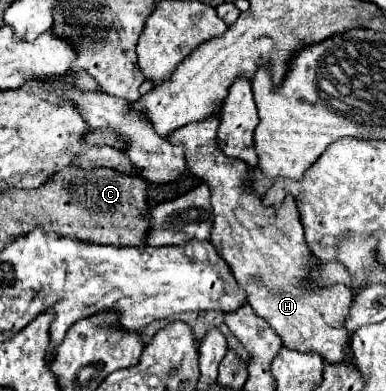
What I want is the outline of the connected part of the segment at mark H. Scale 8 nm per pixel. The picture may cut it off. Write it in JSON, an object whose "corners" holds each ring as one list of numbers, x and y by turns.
{"corners":[[212,116,178,128,168,136,170,144,184,146,186,164,192,174,210,186,214,248,228,262,238,286,244,286,252,310,270,324,286,348,316,352,332,364,344,360,344,346,350,340,350,334,344,330,344,318,352,306,350,288,346,284,320,286,312,280,316,258,312,258,312,252,306,246,304,228,292,196,278,206,266,208,252,186,244,184,248,164,220,154,216,146,218,124,220,118]]}

